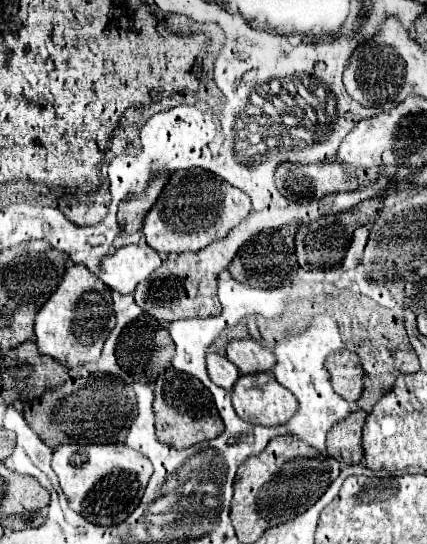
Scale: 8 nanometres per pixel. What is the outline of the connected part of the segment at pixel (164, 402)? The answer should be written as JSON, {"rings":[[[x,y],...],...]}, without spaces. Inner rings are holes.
{"rings":[[[168,368],[156,380],[156,398],[154,398],[154,414],[156,414],[156,434],[162,442],[168,442],[174,448],[188,448],[204,440],[212,440],[224,432],[224,422],[214,406],[212,394],[208,388],[194,376],[186,372],[178,372]]]}

